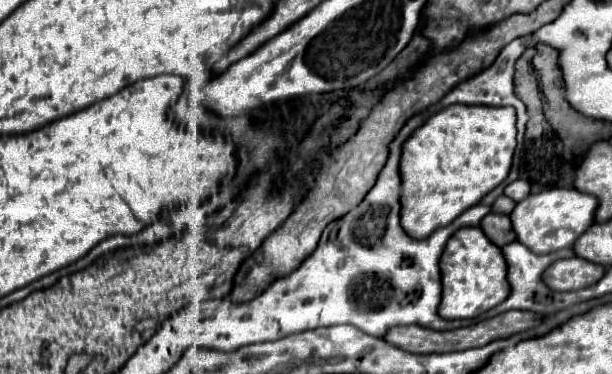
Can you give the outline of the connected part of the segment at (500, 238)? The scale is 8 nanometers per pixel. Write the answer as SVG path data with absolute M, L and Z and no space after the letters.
M488 213L482 221L480 221L480 229L484 231L484 235L496 245L496 247L504 247L512 241L516 241L516 233L512 231L512 223L508 215L498 215L498 213Z

